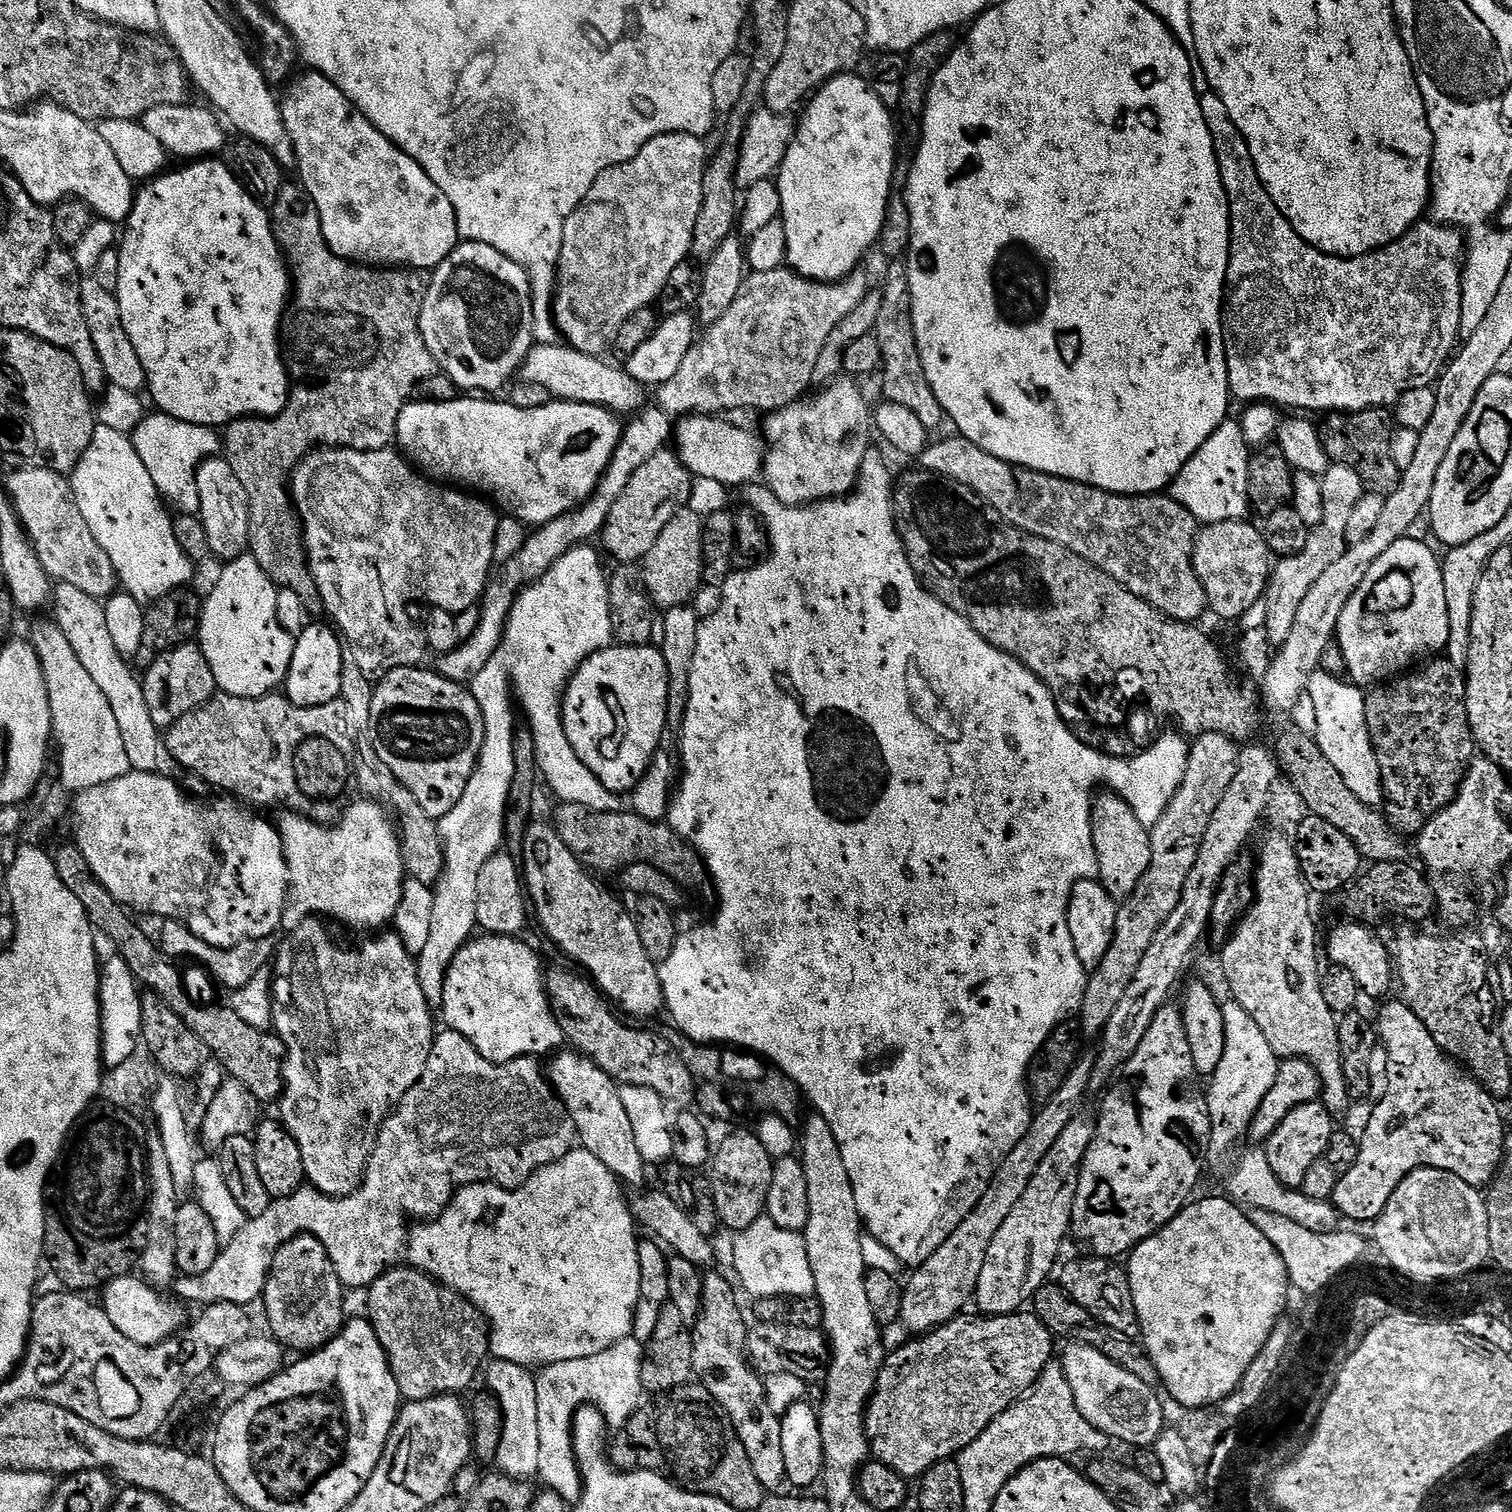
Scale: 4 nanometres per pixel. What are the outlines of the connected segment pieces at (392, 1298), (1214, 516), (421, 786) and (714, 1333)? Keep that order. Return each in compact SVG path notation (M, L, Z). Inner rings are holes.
M397 1266L391 1272L382 1274L372 1284L372 1287L367 1289L368 1296L368 1312L372 1326L376 1329L376 1334L382 1342L384 1349L388 1354L388 1361L392 1366L392 1373L398 1382L400 1395L405 1401L411 1402L414 1400L429 1400L435 1396L450 1396L453 1394L463 1393L463 1388L468 1388L476 1380L476 1375L485 1367L486 1361L490 1356L490 1325L484 1319L484 1314L475 1308L467 1296L456 1292L453 1288L448 1288L447 1285L441 1284L434 1276L429 1276L426 1272L421 1272L420 1269L411 1266Z
M1229 418L1202 442L1198 454L1182 466L1170 485L1170 495L1190 510L1192 517L1201 525L1245 520L1250 516L1248 501L1248 461L1250 446L1240 429L1239 419Z
M413 666L385 672L379 677L370 703L376 715L375 755L390 766L398 782L414 794L426 814L439 822L446 814L450 814L450 810L454 810L454 806L458 806L462 794L466 794L470 778L476 772L476 765L480 763L486 726L484 714L474 694L465 685L446 679L439 671L427 672L424 666Z
M705 1271L703 1278L704 1303L692 1328L693 1373L698 1377L699 1383L706 1390L710 1390L710 1394L714 1394L726 1414L730 1414L730 1422L734 1422L734 1430L738 1438L742 1438L742 1446L746 1446L750 1462L754 1462L758 1482L762 1482L765 1493L779 1493L783 1489L780 1487L789 1483L786 1454L782 1454L781 1417L774 1410L770 1410L770 1402L764 1389L765 1377L752 1367L748 1354L750 1324L744 1321L740 1300L736 1297L731 1282L722 1273Z

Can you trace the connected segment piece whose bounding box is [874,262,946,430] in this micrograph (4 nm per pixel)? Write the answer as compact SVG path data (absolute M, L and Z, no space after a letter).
M892 262L888 266L888 277L882 284L882 310L879 311L874 331L884 351L882 377L884 376L884 392L888 395L885 397L891 403L906 406L906 410L914 410L914 414L918 414L925 428L935 430L940 423L945 423L946 417L922 366L912 321L912 295L908 285L908 269L900 262Z

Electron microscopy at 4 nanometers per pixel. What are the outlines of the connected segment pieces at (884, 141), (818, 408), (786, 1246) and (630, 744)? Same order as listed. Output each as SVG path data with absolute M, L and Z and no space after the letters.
M845 70L838 76L827 80L821 84L818 91L811 97L807 105L808 110L804 114L804 121L799 121L796 128L796 136L792 139L790 150L782 162L778 173L778 183L780 186L780 197L782 198L782 210L780 211L782 223L786 230L786 240L788 246L787 267L797 272L799 276L804 276L808 280L822 280L825 282L835 282L845 280L853 272L861 267L860 259L867 254L871 248L877 247L881 238L881 232L885 222L887 222L888 202L892 197L892 179L894 178L895 164L898 161L896 155L896 128L892 125L893 113L878 98L878 94L872 89L871 83L864 80L852 70Z
M836 378L831 381L832 384L825 392L820 392L817 396L809 395L803 400L796 400L790 406L785 408L779 408L777 412L767 413L763 417L764 420L764 432L762 431L763 439L766 441L768 451L764 459L763 477L766 479L766 486L769 488L777 498L779 498L783 504L789 504L790 506L802 507L804 504L814 504L817 500L835 500L837 496L847 496L849 492L853 491L860 483L860 475L864 469L865 460L868 457L870 451L870 445L868 445L868 428L870 432L870 425L873 423L874 416L870 411L868 412L868 404L864 401L864 396L860 393L860 388L855 379L852 378Z
M761 1218L758 1222L754 1222L754 1226L735 1233L734 1239L736 1241L732 1244L732 1264L736 1267L736 1272L750 1295L763 1298L765 1296L811 1296L815 1293L816 1279L810 1264L808 1247L800 1232L783 1229L772 1219Z
M613 646L594 653L572 676L564 692L564 729L570 746L582 762L603 782L606 790L632 794L642 782L656 753L661 751L664 731L669 731L668 672L666 658L656 646Z

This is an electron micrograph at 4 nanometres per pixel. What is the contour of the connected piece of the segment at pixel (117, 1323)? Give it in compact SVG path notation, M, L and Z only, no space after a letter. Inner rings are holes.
M136 1274L114 1278L104 1285L102 1295L104 1313L114 1322L114 1326L122 1330L130 1342L138 1342L143 1348L154 1348L171 1341L189 1323L188 1312L178 1301L171 1300L168 1294L157 1290Z

